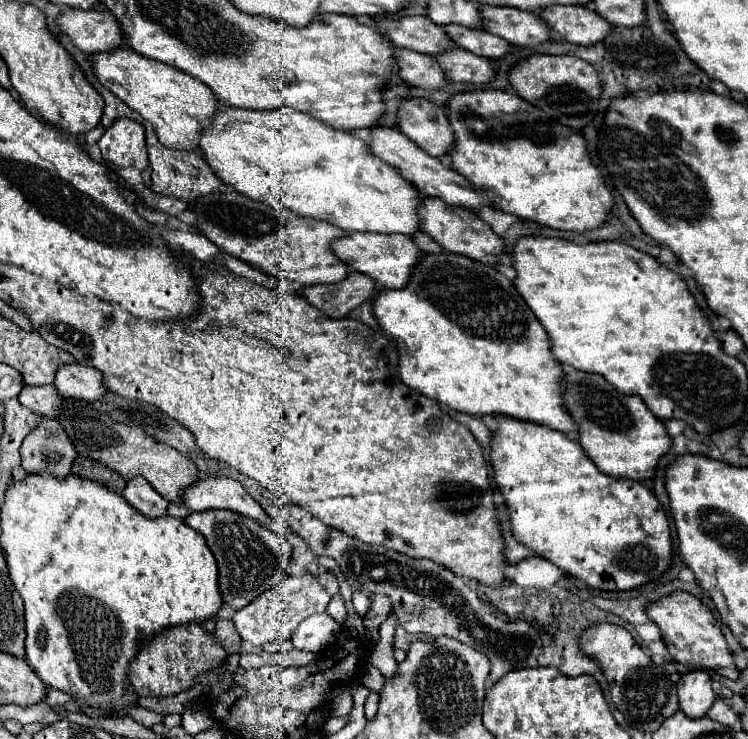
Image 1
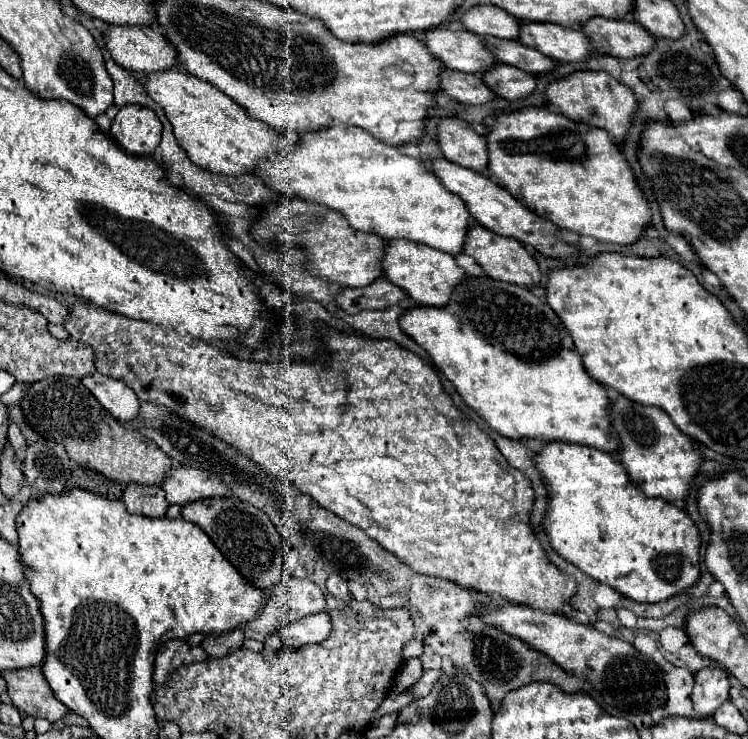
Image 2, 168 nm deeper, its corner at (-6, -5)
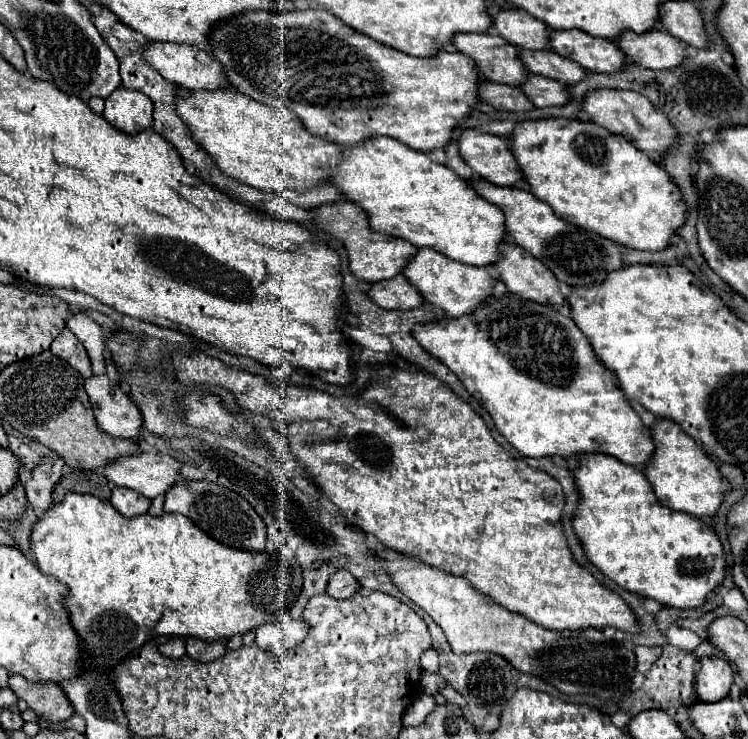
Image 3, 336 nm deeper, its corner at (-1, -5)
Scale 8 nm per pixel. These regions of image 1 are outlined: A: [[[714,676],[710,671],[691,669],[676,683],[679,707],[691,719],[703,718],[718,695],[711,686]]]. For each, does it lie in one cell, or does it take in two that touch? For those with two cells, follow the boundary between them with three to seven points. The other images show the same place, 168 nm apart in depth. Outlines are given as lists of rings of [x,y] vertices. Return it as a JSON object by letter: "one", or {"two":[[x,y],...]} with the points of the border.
{"A":"one"}

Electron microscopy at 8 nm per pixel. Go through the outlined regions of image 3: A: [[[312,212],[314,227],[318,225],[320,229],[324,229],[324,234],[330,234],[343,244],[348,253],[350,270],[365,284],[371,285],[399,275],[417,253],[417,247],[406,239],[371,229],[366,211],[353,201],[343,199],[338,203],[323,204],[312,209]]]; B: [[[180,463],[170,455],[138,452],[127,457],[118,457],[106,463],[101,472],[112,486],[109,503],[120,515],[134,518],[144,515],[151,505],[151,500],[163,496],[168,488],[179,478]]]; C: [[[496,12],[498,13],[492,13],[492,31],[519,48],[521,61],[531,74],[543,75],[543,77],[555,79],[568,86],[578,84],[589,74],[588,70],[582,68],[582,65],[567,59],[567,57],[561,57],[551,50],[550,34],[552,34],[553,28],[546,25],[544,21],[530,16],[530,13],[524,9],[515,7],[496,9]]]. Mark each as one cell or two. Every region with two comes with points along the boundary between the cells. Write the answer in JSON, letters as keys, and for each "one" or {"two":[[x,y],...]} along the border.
{"A":"one","B":{"two":[[112,487],[117,485],[132,488],[151,499]]},"C":{"two":[[519,48],[535,50],[550,50]]}}

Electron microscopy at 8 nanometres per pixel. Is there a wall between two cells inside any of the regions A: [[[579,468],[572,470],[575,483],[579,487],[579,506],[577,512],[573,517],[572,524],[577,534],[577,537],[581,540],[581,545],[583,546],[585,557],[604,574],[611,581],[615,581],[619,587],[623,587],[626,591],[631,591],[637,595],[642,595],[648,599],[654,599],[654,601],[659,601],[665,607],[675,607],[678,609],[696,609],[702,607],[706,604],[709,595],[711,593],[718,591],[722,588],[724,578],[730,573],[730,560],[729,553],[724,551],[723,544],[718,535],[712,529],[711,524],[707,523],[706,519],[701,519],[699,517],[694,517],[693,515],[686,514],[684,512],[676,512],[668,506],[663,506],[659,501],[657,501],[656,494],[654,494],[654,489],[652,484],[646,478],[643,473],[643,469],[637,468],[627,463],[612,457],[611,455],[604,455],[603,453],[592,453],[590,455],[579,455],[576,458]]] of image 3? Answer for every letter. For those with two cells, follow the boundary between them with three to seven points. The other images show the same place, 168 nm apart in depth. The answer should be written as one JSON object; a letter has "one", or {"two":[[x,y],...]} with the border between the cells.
{"A":"one"}

